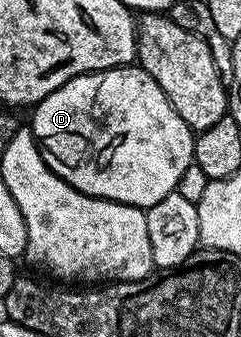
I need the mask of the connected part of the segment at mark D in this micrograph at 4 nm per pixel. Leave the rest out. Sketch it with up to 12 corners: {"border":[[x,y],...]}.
{"border":[[140,67],[33,106],[44,163],[143,211],[177,190],[195,130]]}

